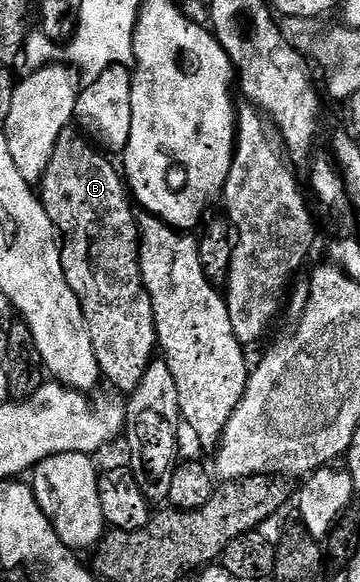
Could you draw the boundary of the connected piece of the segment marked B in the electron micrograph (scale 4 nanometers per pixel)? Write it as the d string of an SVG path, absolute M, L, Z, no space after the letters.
M70 127L65 129L56 143L55 153L40 182L40 200L52 219L55 230L64 238L61 242L62 270L69 287L82 305L101 376L106 381L110 380L120 392L130 395L144 379L159 348L152 303L138 266L140 232L138 233L138 225L134 222L134 213L130 210L132 201L123 174L118 169L117 173L113 163L108 158L101 157L102 153L85 136L77 137L73 131L75 130Z

